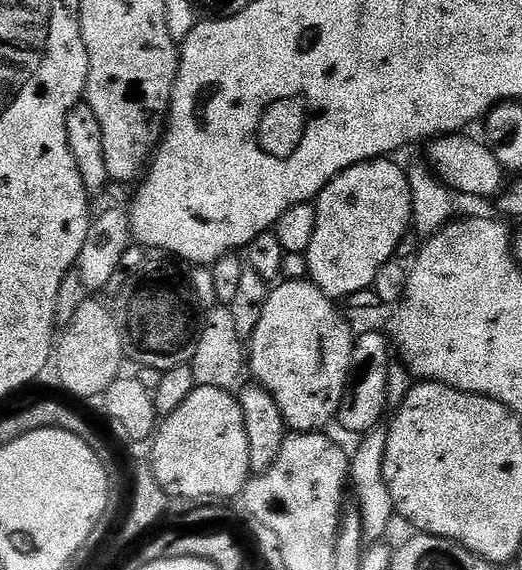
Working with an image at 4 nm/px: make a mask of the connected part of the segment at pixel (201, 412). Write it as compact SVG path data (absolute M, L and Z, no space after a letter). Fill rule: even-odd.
M196 386L193 394L189 394L189 398L173 410L173 414L162 417L150 448L149 461L153 473L171 498L180 496L183 500L195 500L191 502L211 502L214 496L238 497L252 475L249 438L245 438L245 418L238 399L225 389Z

